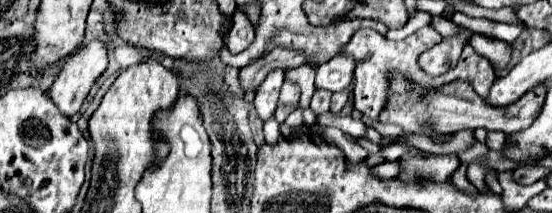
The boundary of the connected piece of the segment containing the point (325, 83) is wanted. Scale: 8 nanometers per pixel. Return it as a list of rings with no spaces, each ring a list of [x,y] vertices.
[[[350,54],[334,56],[330,62],[324,62],[316,70],[314,88],[316,90],[330,90],[330,92],[344,90],[352,80],[354,64],[356,64],[356,60]]]

